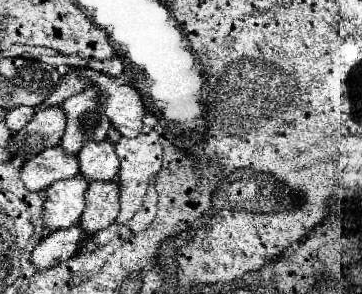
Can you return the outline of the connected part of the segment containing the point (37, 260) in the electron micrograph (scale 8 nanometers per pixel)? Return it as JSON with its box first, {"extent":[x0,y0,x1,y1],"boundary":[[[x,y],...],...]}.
{"extent":[31,226,83,270],"boundary":[[[71,226],[65,230],[57,230],[51,236],[45,236],[31,254],[31,266],[35,270],[47,270],[63,260],[69,260],[83,240],[83,230],[79,226]]]}

